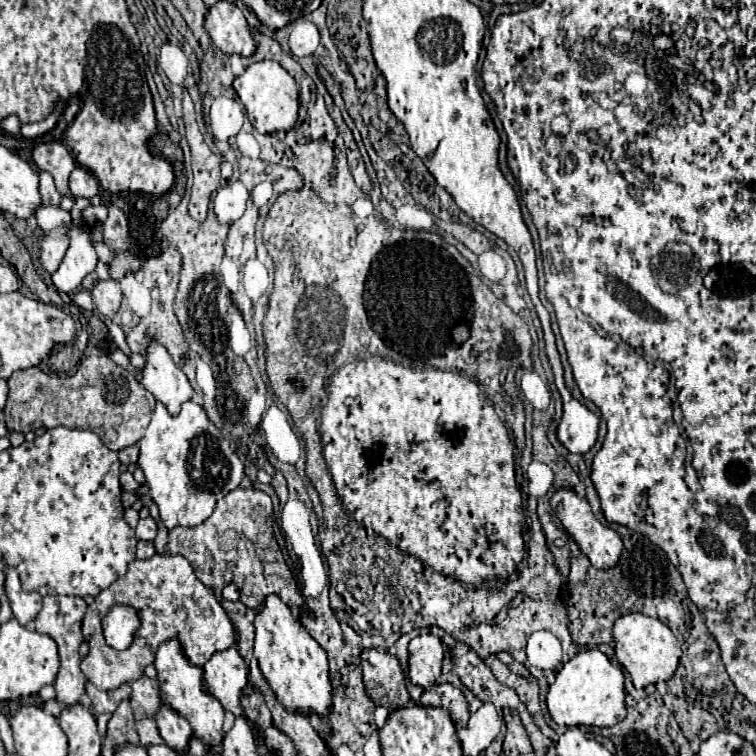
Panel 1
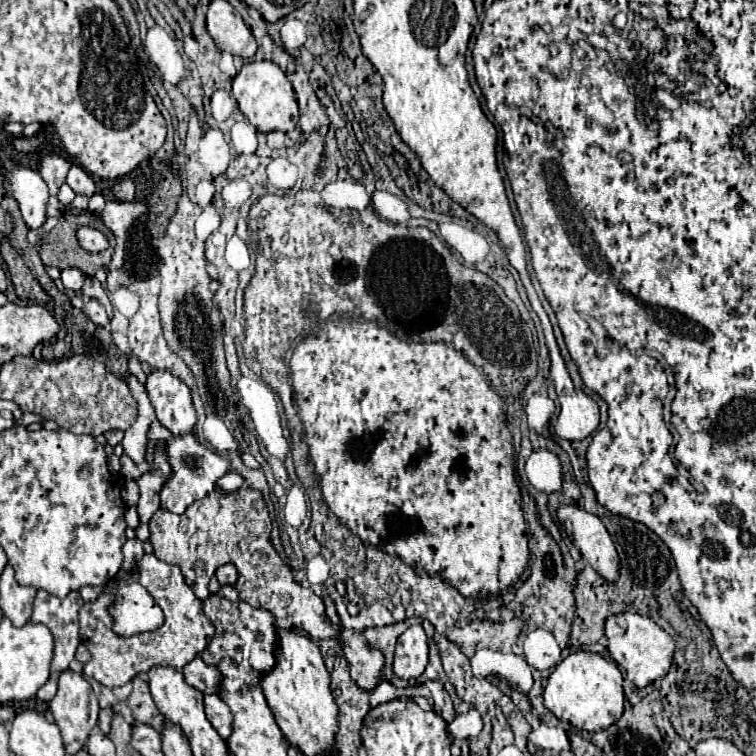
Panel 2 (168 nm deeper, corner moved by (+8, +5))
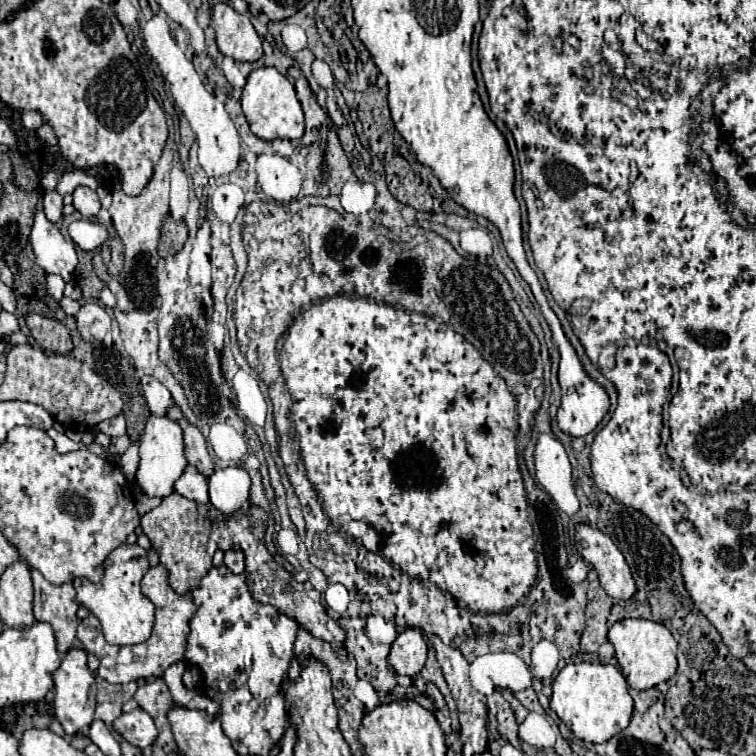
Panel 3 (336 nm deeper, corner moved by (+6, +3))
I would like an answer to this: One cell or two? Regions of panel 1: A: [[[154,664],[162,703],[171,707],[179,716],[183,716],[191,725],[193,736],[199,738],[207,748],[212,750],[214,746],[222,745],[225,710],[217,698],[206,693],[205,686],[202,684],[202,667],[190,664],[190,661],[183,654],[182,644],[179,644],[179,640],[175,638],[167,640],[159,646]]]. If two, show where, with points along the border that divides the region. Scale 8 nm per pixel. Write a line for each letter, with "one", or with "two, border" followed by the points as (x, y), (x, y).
A: one

